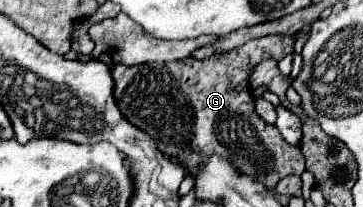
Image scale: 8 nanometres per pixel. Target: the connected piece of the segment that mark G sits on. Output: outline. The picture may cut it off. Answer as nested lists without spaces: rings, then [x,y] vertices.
[[[294,34],[292,36],[264,36],[258,40],[250,40],[244,46],[230,50],[230,52],[216,52],[210,58],[204,58],[202,62],[196,58],[186,58],[186,66],[182,60],[166,62],[166,64],[140,64],[140,66],[116,66],[112,70],[114,78],[114,100],[122,112],[122,116],[134,124],[136,128],[144,130],[148,136],[152,136],[158,144],[158,148],[182,162],[186,162],[190,168],[200,162],[200,158],[206,158],[208,154],[220,154],[228,158],[242,174],[256,174],[260,182],[268,188],[276,188],[276,184],[290,174],[302,174],[304,172],[304,156],[300,148],[290,146],[278,132],[276,126],[266,124],[254,110],[254,96],[250,92],[250,74],[256,64],[260,64],[266,58],[272,58],[280,62],[284,56],[294,52]]]

